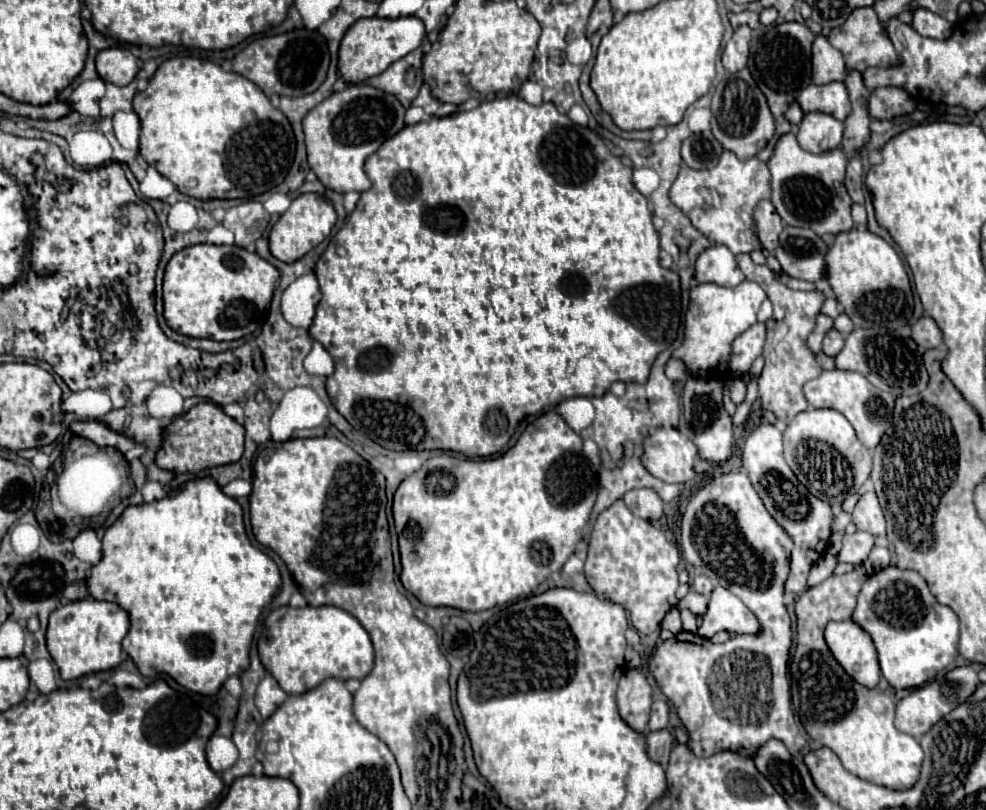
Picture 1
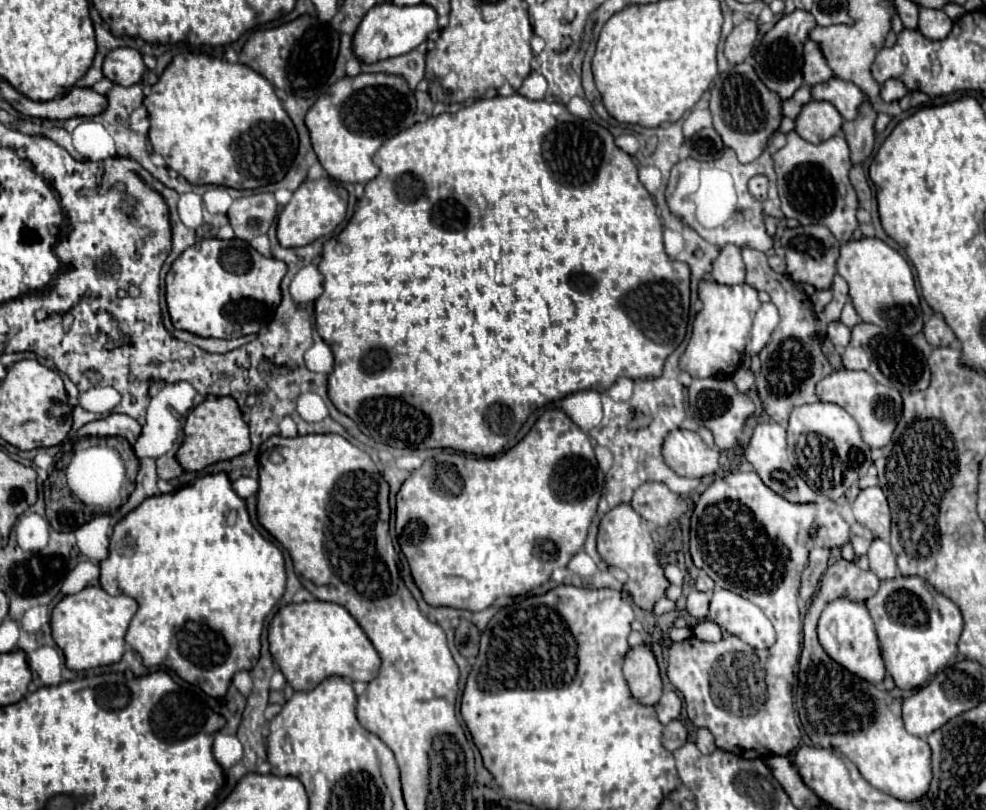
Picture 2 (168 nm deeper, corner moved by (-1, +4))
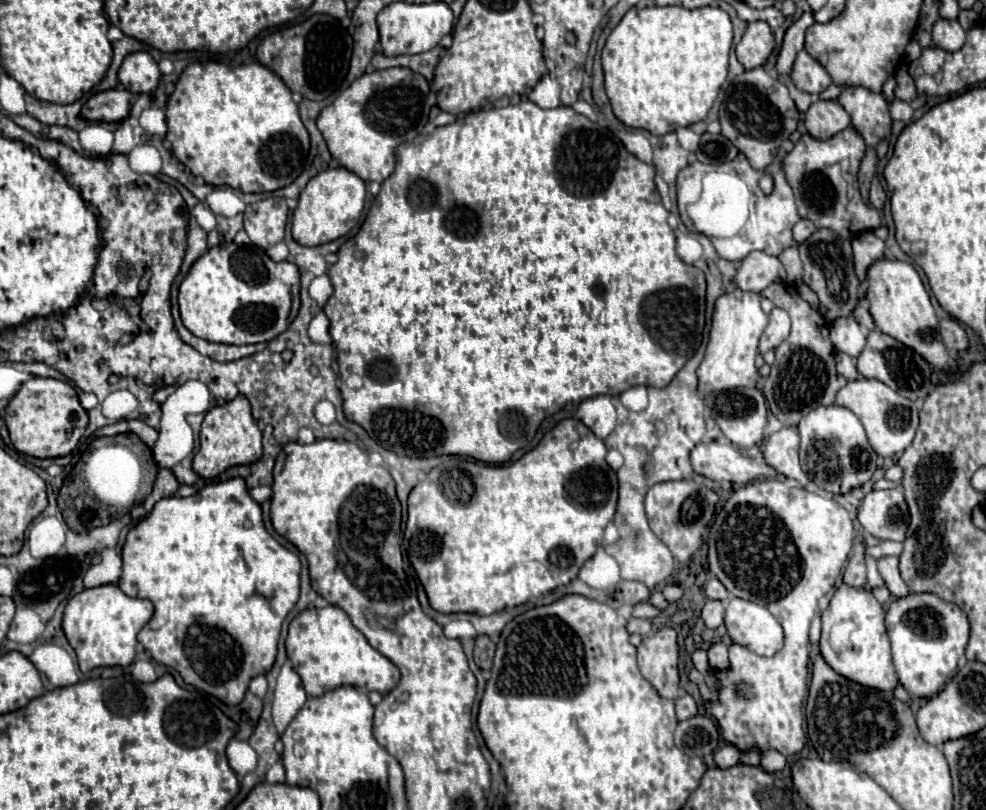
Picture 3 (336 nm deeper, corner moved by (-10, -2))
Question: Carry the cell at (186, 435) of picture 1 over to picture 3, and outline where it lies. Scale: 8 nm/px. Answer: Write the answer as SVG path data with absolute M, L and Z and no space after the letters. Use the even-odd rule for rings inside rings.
M236 396L224 406L214 406L202 422L200 432L200 450L194 456L194 470L202 478L214 478L238 464L254 464L262 456L262 432L252 418L250 402L246 396Z

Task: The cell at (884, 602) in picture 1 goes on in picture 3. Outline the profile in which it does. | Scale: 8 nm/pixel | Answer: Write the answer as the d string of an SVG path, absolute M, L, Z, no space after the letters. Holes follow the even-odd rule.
M908 594L906 598L898 598L890 604L886 612L886 630L900 684L912 696L930 698L946 686L948 676L964 656L970 624L956 604L944 602L934 594Z

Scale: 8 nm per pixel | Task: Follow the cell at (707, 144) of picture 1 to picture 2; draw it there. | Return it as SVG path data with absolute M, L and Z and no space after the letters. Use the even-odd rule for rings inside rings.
M705 128L697 132L693 138L687 140L687 146L691 148L691 158L701 162L711 162L719 158L723 152L723 142L713 128Z

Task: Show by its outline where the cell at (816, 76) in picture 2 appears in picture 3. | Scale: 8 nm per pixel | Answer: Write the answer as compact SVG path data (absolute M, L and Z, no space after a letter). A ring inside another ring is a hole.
M802 50L796 56L790 78L798 90L804 90L804 92L810 92L816 96L832 84L832 78L822 68L822 64L818 60L814 60L806 50Z

